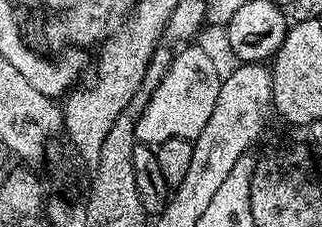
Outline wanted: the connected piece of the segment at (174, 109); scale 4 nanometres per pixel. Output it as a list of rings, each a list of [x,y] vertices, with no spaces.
[[[183,46],[174,53],[168,72],[161,79],[157,90],[149,100],[144,113],[136,124],[138,143],[157,146],[169,138],[185,138],[194,141],[205,130],[205,122],[217,106],[217,94],[221,83],[221,71],[215,60],[203,48]]]

